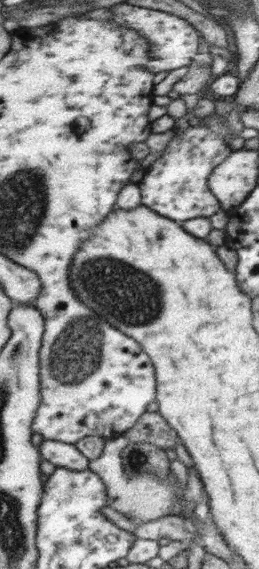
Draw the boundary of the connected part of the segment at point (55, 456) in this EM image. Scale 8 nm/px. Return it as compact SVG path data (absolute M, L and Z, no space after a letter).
M43 440L40 443L39 453L42 460L53 463L55 467L73 471L84 471L89 468L90 461L75 447L75 444Z

